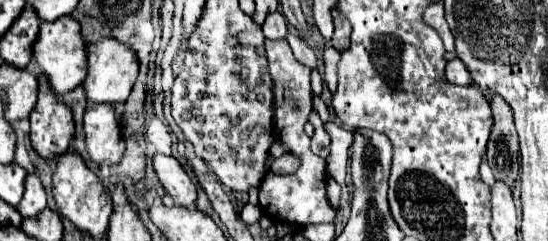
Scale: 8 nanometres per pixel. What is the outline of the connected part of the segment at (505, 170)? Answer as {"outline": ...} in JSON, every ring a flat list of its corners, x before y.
{"outline":[[493,95,491,111,495,125,491,129,491,137,487,143,487,161,493,169,495,179,503,181,513,189,519,181,519,167,517,171,513,169,513,159,517,161,517,165,521,165,517,131,513,125,513,111,499,95]]}

